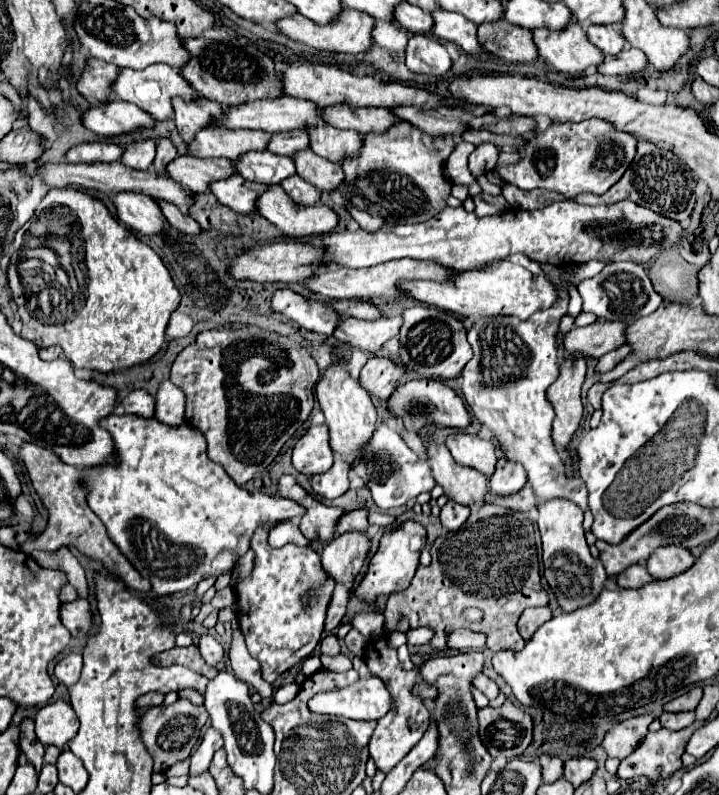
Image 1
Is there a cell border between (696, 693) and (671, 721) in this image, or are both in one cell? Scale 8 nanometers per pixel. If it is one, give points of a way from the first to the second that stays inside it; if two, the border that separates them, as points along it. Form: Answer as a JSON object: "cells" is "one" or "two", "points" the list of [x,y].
{"cells":"two","points":[[664,712],[681,713],[695,710]]}

